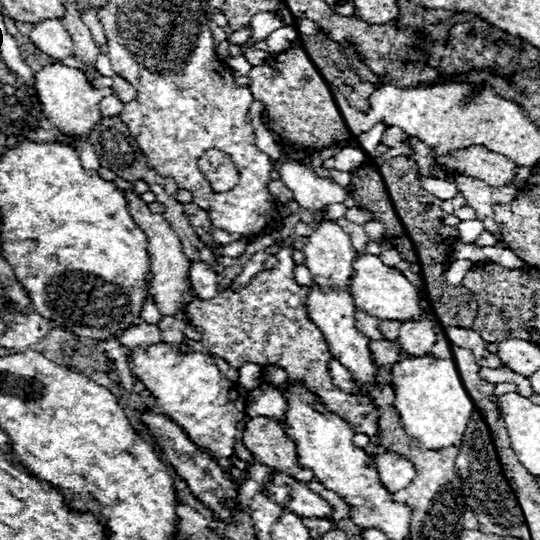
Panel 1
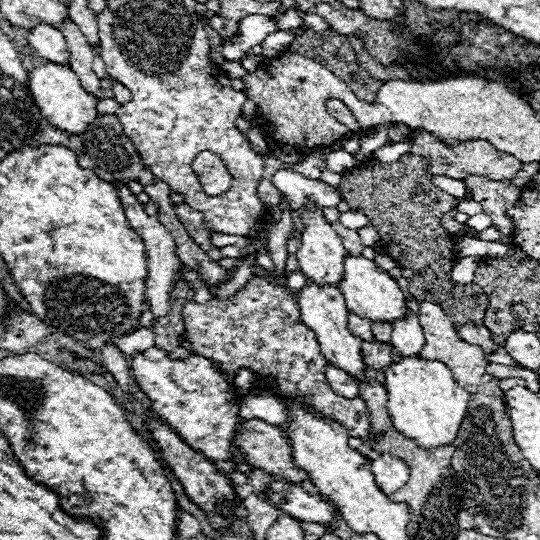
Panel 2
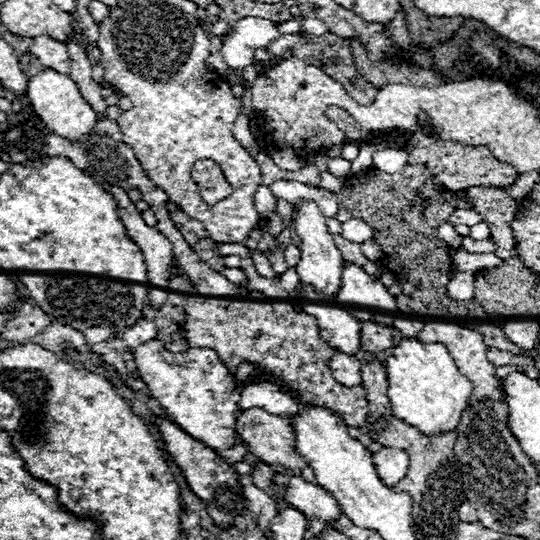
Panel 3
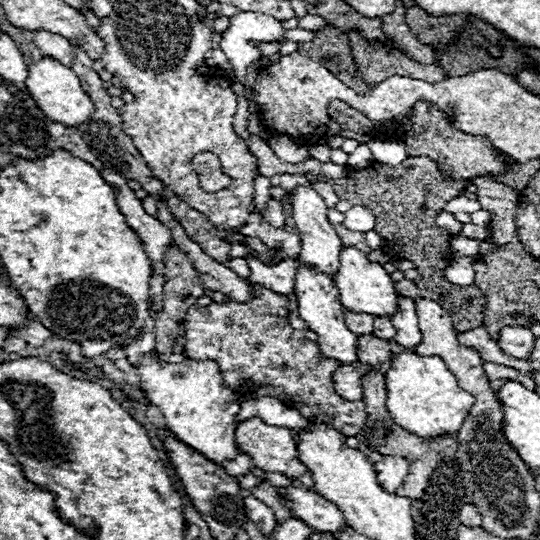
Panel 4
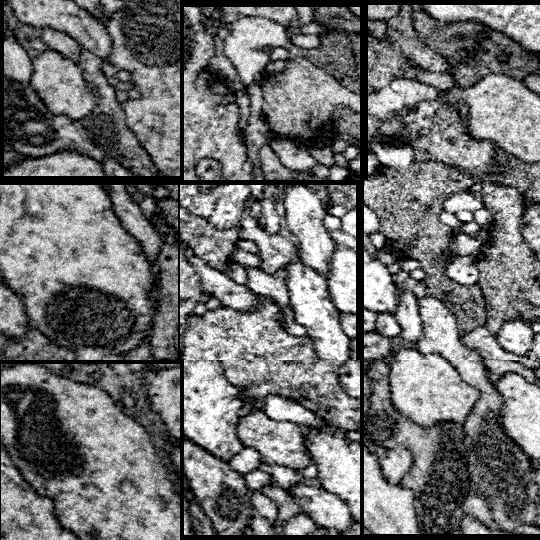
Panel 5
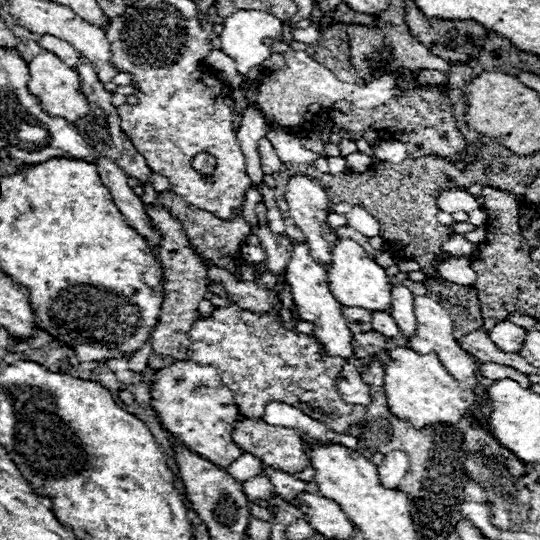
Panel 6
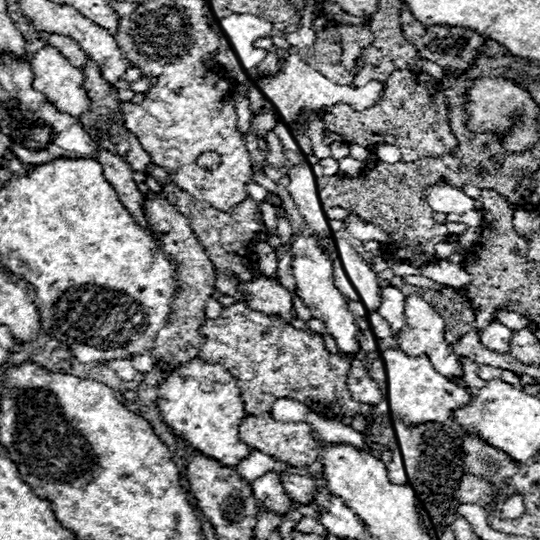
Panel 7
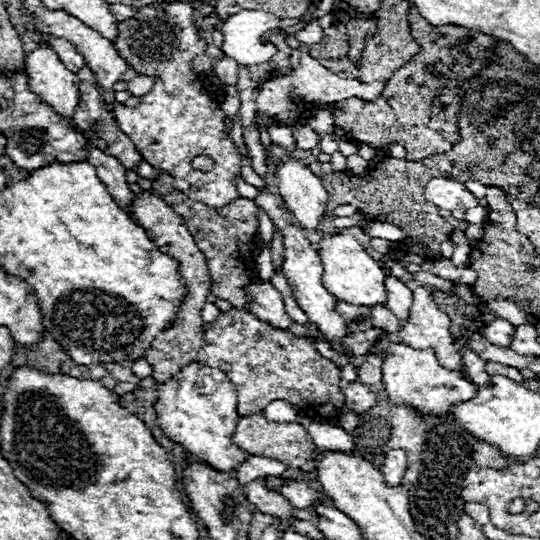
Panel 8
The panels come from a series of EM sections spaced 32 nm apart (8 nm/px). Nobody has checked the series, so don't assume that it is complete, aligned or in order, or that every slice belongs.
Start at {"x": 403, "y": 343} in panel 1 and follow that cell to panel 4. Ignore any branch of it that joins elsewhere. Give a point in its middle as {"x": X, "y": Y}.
{"x": 407, "y": 334}

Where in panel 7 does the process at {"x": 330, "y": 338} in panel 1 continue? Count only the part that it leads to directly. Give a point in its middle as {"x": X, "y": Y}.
{"x": 312, "y": 271}

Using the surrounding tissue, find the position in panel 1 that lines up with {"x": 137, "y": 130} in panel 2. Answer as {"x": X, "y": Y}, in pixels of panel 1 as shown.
{"x": 142, "y": 128}

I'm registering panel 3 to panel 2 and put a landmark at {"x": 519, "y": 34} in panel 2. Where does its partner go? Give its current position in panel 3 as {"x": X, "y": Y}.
{"x": 519, "y": 40}

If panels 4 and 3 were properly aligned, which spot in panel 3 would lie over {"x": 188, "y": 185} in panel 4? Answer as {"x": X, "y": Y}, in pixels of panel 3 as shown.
{"x": 188, "y": 194}

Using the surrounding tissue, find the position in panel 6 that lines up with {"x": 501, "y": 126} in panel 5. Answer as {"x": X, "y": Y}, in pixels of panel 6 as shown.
{"x": 494, "y": 122}

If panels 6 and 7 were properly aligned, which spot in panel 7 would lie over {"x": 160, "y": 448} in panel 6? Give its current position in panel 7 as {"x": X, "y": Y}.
{"x": 164, "y": 446}

